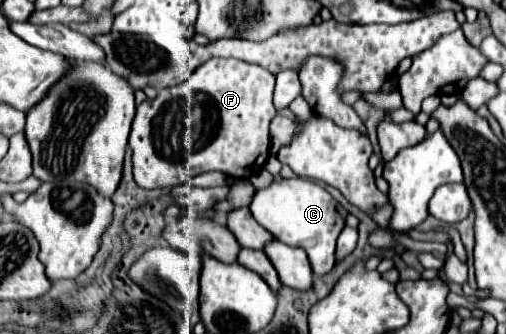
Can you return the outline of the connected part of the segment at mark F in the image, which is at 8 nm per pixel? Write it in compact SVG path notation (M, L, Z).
M212 58L192 72L192 76L170 88L158 90L154 100L144 100L136 108L136 116L130 132L130 148L134 152L134 180L142 188L172 188L176 186L176 164L184 164L192 174L210 170L224 172L232 178L252 178L258 174L270 150L268 126L276 108L272 104L274 74L258 64L250 64L236 58Z

